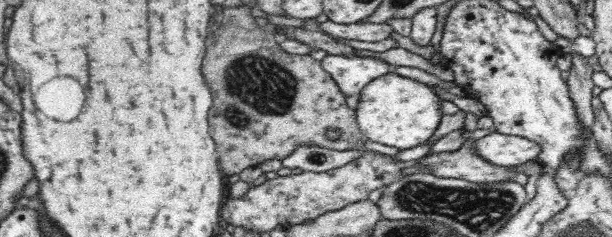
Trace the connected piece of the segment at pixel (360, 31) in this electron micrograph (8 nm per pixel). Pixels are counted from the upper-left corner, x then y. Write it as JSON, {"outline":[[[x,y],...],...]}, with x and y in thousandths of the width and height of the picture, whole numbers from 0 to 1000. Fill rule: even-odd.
{"outline":[[[534,84],[521,101],[520,127],[534,139],[549,165],[588,169],[593,177],[613,177],[637,156],[642,118],[636,97],[603,97],[593,89],[580,101],[551,101],[542,84]]]}

